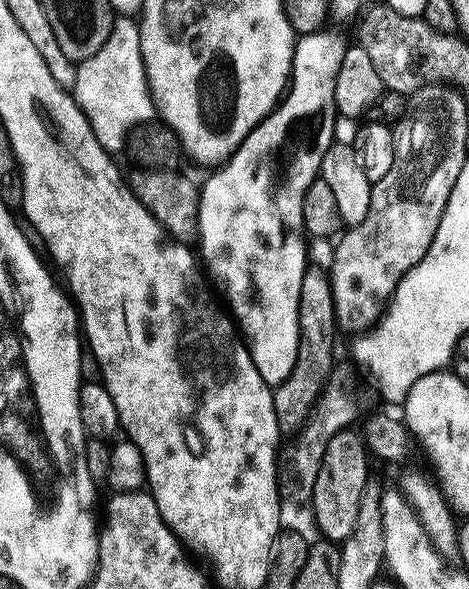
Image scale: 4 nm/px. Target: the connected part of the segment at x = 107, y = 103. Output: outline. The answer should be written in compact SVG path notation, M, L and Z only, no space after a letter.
M116 17L109 40L105 40L89 60L78 63L73 97L83 109L97 140L109 152L122 151L132 128L150 123L156 117L155 102L143 67L139 23L134 17Z

